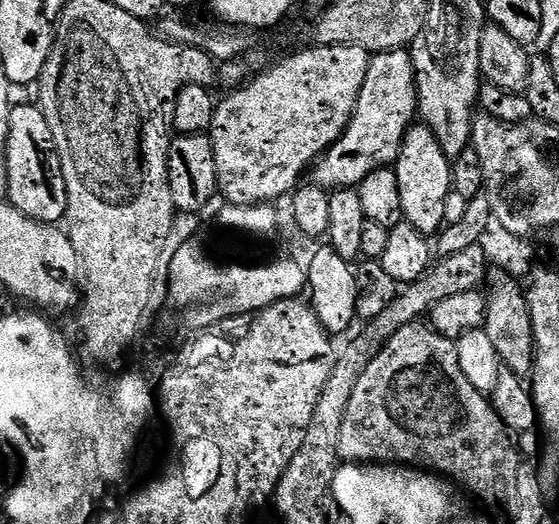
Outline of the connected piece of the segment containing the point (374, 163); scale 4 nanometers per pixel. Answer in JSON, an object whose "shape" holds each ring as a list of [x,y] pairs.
{"shape":[[[402,48],[375,54],[369,60],[366,83],[362,83],[362,91],[346,131],[315,162],[311,180],[324,191],[359,187],[366,175],[395,162],[404,145],[404,136],[417,117],[416,72],[411,52]]]}

